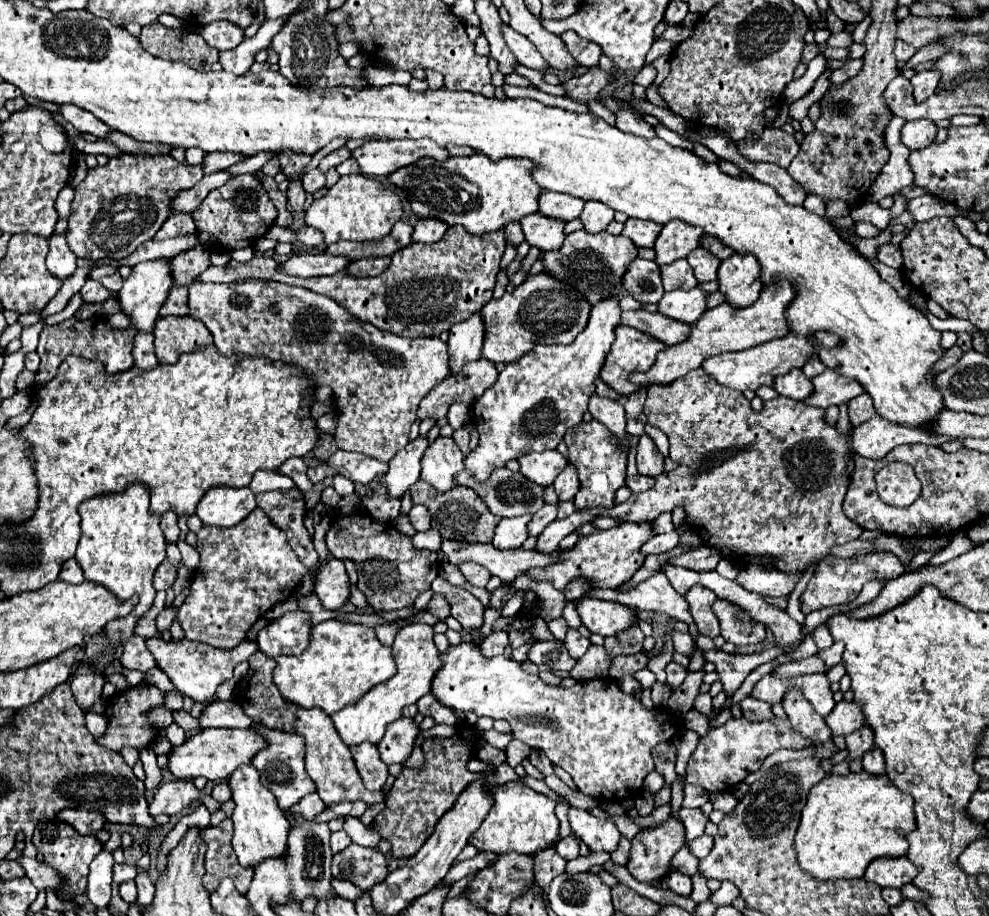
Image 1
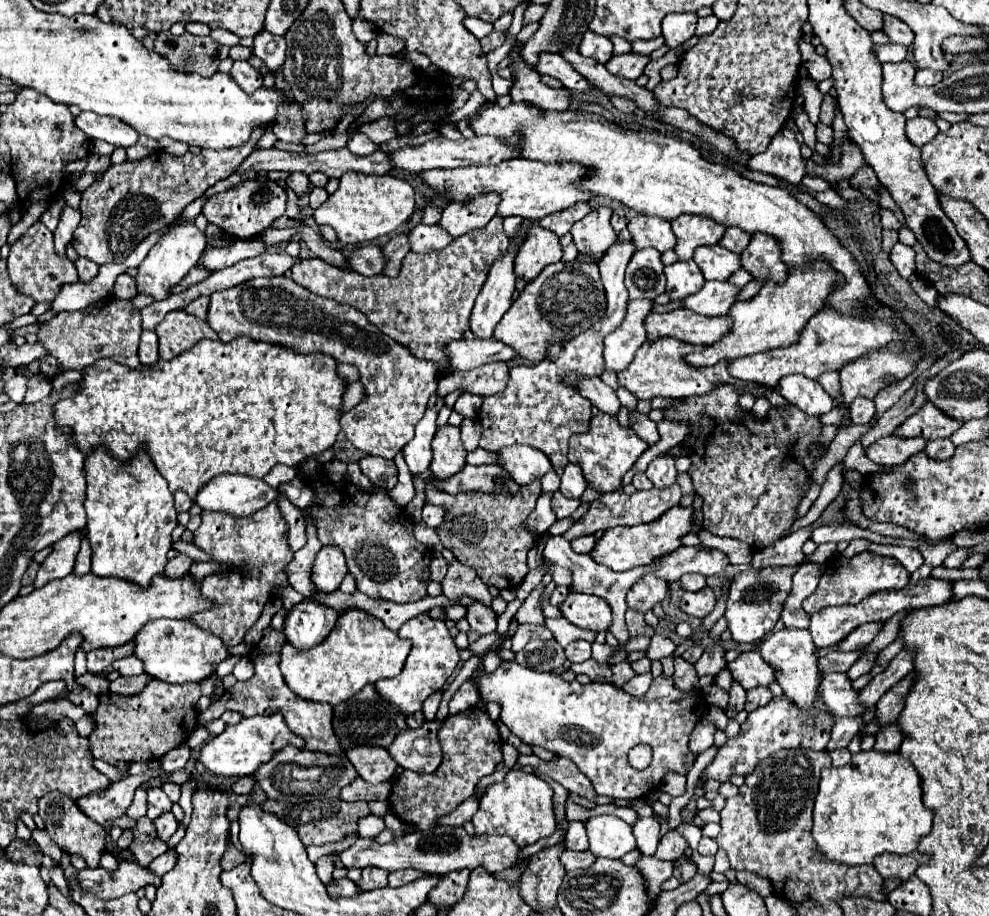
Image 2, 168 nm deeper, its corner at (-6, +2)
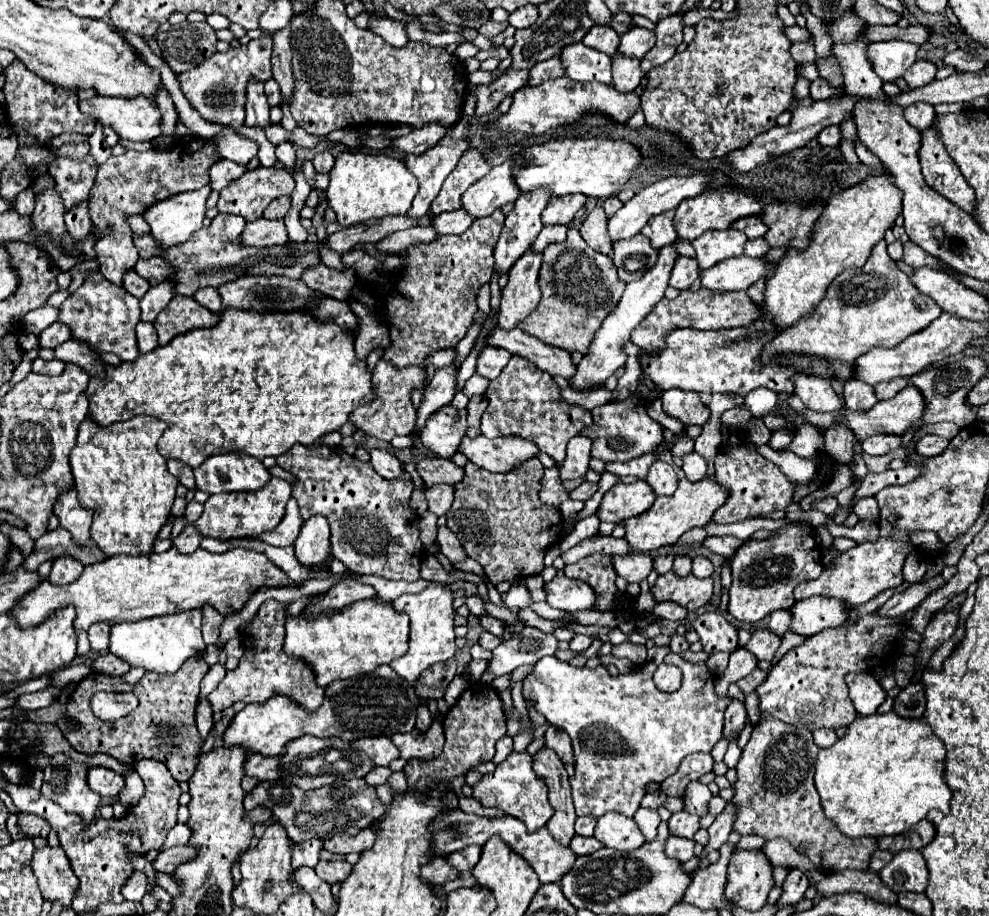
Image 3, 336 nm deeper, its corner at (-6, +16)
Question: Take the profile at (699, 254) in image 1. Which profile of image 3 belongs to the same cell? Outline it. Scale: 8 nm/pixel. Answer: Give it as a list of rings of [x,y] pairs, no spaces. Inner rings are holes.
[[[726,228],[726,230],[714,230],[714,232],[704,232],[700,238],[696,238],[692,242],[692,246],[696,248],[696,260],[698,266],[702,270],[712,268],[714,264],[734,258],[734,256],[742,256],[744,254],[744,244],[746,244],[746,236],[740,230],[734,228]]]

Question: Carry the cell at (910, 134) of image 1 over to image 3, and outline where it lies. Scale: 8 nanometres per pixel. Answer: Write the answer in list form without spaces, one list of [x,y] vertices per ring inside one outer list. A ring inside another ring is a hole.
[[[918,102],[918,104],[912,104],[912,106],[904,108],[904,118],[906,118],[914,128],[924,130],[924,128],[928,128],[928,124],[934,122],[936,112],[934,112],[934,106],[932,106],[932,104]]]

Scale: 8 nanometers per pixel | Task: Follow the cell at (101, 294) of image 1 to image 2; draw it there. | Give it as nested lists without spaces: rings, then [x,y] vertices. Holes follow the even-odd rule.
[[[78,258],[76,260],[76,268],[78,268],[78,276],[82,282],[92,282],[98,274],[98,266],[86,258]]]

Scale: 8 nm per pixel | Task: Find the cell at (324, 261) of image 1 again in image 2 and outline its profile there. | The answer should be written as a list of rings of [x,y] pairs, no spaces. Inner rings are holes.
[[[362,246],[346,258],[346,266],[358,274],[376,276],[384,268],[384,256],[380,254],[378,246]]]

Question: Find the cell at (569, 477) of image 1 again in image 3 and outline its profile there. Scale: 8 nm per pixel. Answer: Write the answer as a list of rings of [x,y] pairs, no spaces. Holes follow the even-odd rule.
[[[582,434],[574,436],[568,442],[568,456],[560,466],[562,480],[584,478],[584,474],[588,470],[588,462],[590,462],[590,448],[592,448],[592,440]]]

